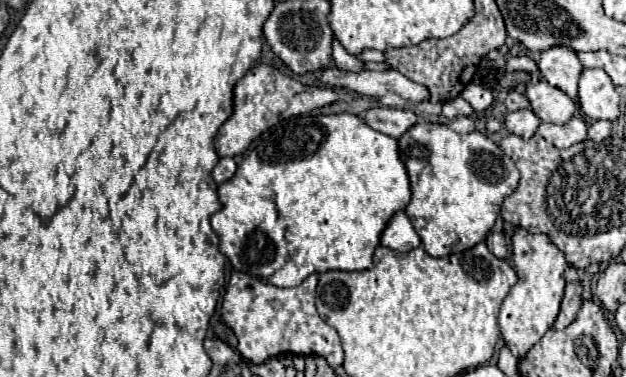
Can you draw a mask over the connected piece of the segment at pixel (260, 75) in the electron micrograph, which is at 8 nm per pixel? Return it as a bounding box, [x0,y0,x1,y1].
[215,63,337,157]

